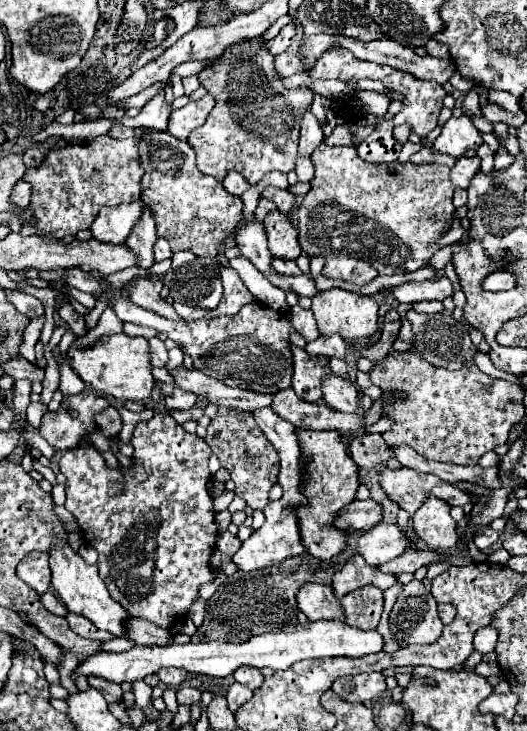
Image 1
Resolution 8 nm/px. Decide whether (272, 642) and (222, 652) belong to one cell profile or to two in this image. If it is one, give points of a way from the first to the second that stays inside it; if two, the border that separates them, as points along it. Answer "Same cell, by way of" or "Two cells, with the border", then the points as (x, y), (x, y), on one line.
Same cell, by way of (247, 650)

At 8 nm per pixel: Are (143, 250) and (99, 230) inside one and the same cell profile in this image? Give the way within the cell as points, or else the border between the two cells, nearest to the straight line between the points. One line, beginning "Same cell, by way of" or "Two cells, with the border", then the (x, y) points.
Two cells, with the border (126, 244), (126, 240), (133, 232), (135, 225), (140, 221), (146, 206)

